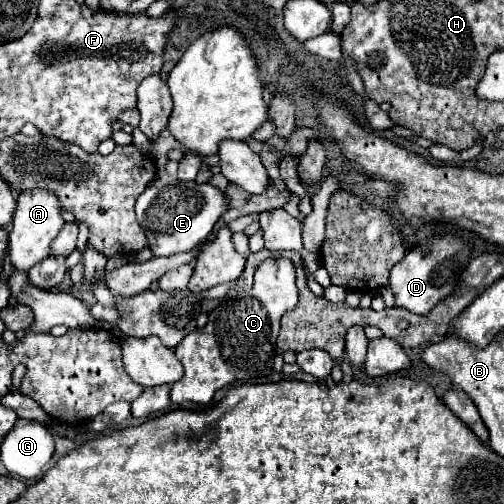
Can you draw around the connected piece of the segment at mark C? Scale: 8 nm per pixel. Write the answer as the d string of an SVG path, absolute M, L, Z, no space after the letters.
M285 257L267 259L257 267L255 277L257 277L257 283L253 285L251 291L241 291L241 293L237 293L233 297L223 299L219 303L219 307L209 313L209 323L203 329L197 329L197 331L189 333L175 347L175 355L183 363L185 375L183 375L181 381L177 381L171 387L171 401L173 403L183 403L183 401L209 403L213 399L213 395L225 385L231 385L235 381L259 383L259 379L273 373L273 359L275 359L275 343L277 343L277 335L279 335L279 321L287 311L295 309L295 305L299 303L299 295L297 295L297 287L295 287L295 265Z

